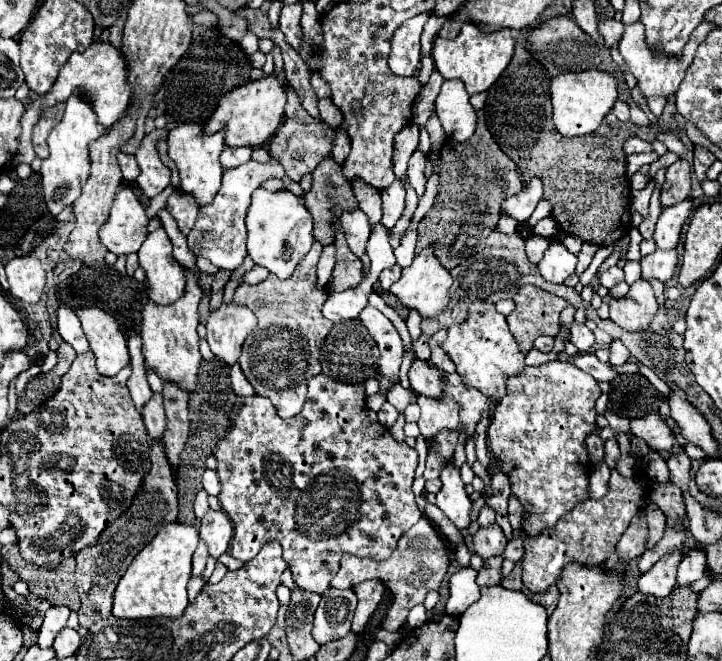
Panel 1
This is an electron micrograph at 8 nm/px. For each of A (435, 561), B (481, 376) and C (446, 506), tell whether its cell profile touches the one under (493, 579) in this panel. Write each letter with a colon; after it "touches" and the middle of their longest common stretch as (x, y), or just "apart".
A: apart
B: apart
C: apart

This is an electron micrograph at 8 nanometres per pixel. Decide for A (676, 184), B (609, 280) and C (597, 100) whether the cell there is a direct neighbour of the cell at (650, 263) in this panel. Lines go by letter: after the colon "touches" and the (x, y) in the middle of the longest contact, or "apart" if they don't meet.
A: apart
B: apart
C: apart

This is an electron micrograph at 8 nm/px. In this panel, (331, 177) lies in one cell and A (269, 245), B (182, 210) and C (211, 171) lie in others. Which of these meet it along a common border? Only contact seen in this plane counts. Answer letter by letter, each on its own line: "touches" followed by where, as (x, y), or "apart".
A: touches (311, 218)
B: apart
C: apart

